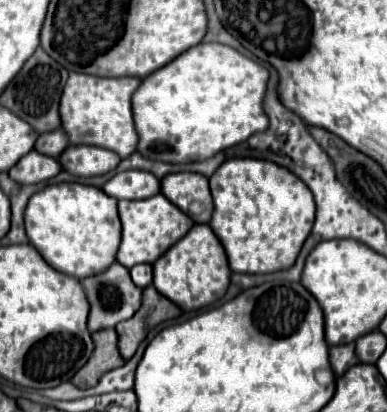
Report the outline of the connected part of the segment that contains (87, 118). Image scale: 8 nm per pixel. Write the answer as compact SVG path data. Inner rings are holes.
M70 74L60 100L62 130L68 134L70 144L104 146L114 150L120 158L136 152L138 134L132 116L132 94L138 90L140 82L142 80L136 76L98 78L90 74Z

